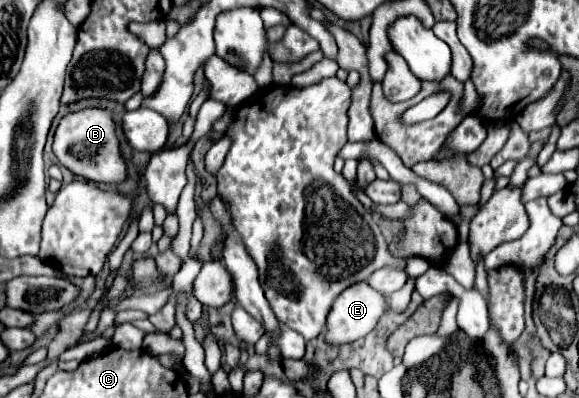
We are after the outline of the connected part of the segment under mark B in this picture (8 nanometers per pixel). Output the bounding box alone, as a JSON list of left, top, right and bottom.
[52,108,128,184]

